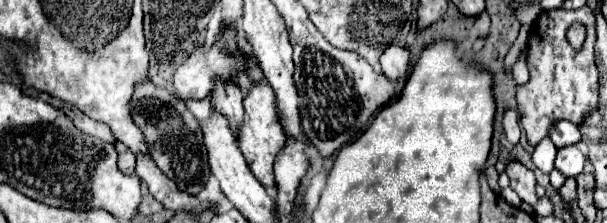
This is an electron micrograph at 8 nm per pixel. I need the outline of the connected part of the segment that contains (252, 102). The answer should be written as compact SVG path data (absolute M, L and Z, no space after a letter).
M252 82L248 94L244 96L244 112L246 112L246 120L244 120L244 124L240 124L240 132L238 132L240 150L242 150L242 154L244 154L246 162L248 162L248 168L256 176L256 180L260 184L264 184L266 188L272 188L272 186L276 186L274 174L272 174L274 156L286 144L286 134L284 134L284 130L282 130L282 126L278 122L274 92L272 92L268 82Z

